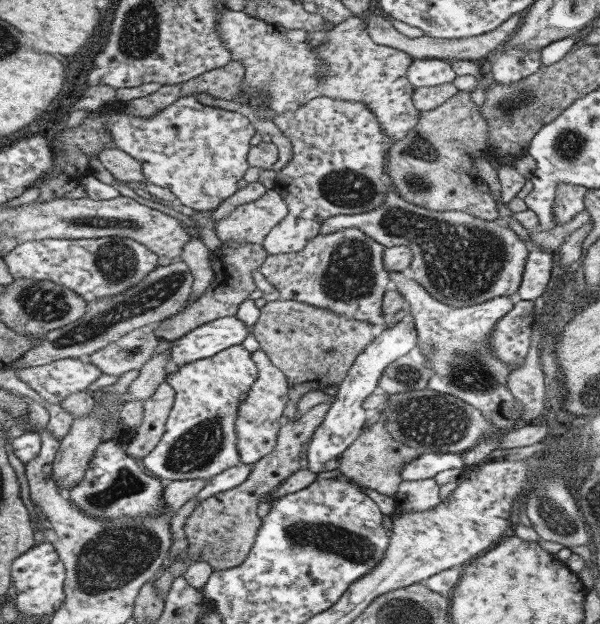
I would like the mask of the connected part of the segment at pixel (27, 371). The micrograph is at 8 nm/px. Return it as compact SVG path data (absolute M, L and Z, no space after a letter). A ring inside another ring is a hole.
M79 358L59 359L43 366L16 369L16 374L43 400L59 405L68 395L85 391L102 372L94 364Z

